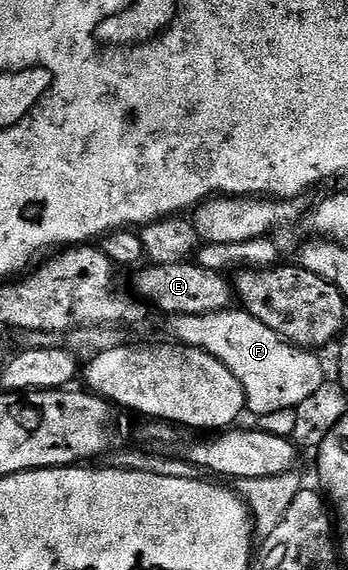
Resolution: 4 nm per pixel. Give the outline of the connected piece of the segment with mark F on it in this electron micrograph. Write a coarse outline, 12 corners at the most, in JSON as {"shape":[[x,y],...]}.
{"shape":[[248,310],[177,314],[182,345],[235,373],[255,416],[325,380],[318,353]]}

